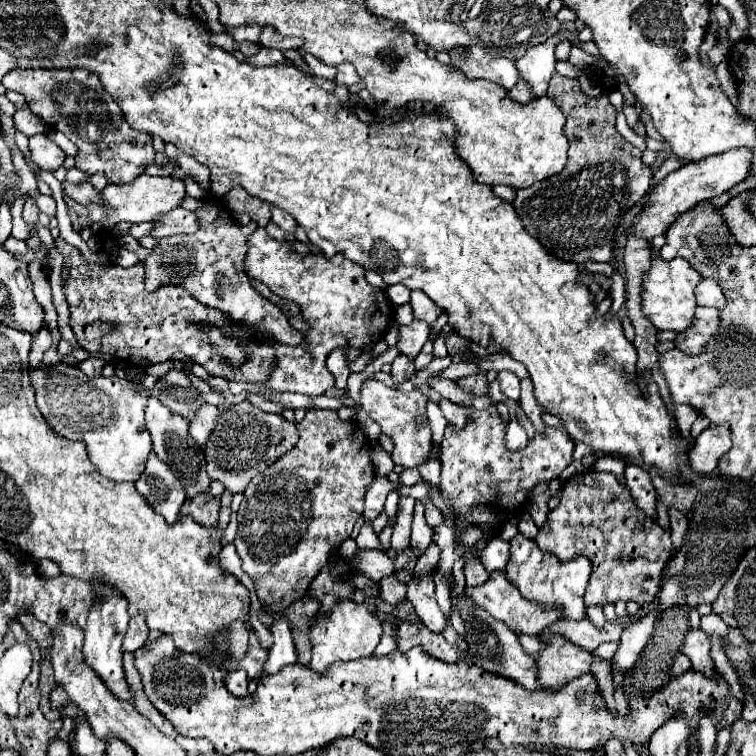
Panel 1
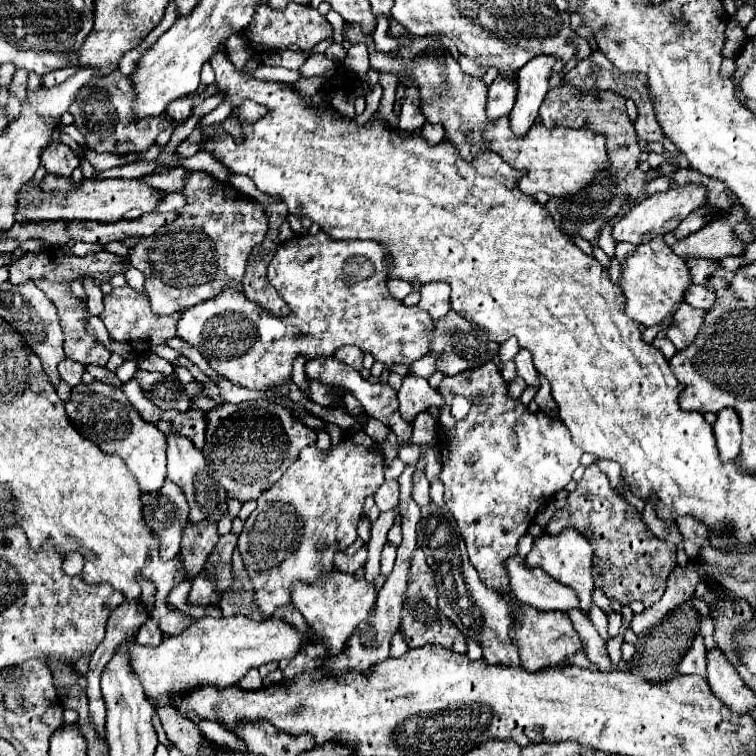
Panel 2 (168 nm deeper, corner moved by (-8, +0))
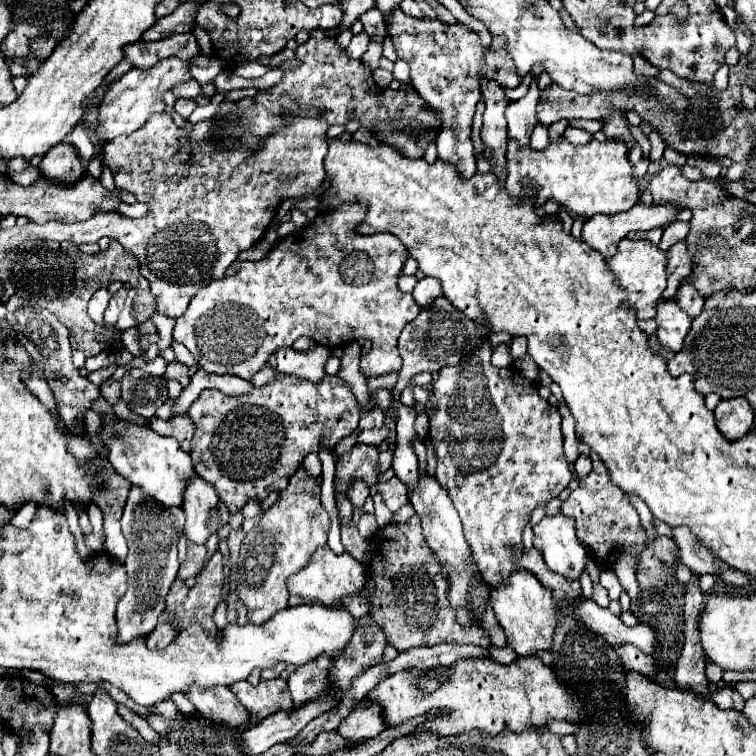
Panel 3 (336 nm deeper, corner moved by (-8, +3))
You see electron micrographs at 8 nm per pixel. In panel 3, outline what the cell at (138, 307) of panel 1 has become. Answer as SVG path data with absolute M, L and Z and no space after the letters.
M120 288L116 294L112 294L110 304L108 304L106 312L104 312L104 322L106 322L108 326L114 326L114 324L116 324L120 312L122 312L124 300L126 300L126 288Z

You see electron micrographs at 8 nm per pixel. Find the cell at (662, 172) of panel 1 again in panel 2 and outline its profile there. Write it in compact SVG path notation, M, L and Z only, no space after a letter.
M660 175L660 177L656 177L656 179L652 179L652 181L648 183L646 193L648 193L648 195L652 195L652 193L658 193L658 191L666 191L668 187L670 187L670 177Z

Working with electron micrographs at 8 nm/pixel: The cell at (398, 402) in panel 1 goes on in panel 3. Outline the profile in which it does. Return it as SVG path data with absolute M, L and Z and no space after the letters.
M314 344L308 350L276 350L266 362L266 366L284 372L284 374L294 374L298 378L306 378L310 382L320 382L324 378L324 364L330 358L330 348Z

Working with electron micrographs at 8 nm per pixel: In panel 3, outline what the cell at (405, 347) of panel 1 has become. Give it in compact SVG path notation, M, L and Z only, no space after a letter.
M348 204L348 206L340 206L340 210L330 210L330 212L320 212L316 216L316 220L304 228L302 232L296 232L296 234L290 234L286 238L282 238L268 254L266 258L258 260L258 262L240 262L236 260L228 270L226 270L226 276L222 280L216 280L216 282L210 282L208 286L200 288L200 292L196 292L196 298L192 298L188 310L176 318L176 326L174 326L174 340L176 342L182 342L190 352L192 356L196 358L196 364L206 370L206 372L212 372L212 374L232 374L232 376L240 376L244 380L250 380L260 368L264 368L266 360L270 358L272 352L276 352L278 348L284 348L284 346L292 346L296 338L300 336L308 336L312 338L314 342L318 344L324 344L324 346L330 346L330 348L336 348L336 346L344 346L344 344L350 344L354 338L370 338L372 340L372 347L368 353L363 355L360 360L360 369L364 376L376 378L376 376L386 376L390 372L398 372L400 366L402 366L402 358L398 354L398 336L402 332L402 328L412 322L412 318L416 318L416 314L420 312L420 306L416 306L416 300L412 298L412 294L404 294L400 292L398 288L398 278L400 278L400 272L408 260L408 250L402 246L402 242L392 236L392 234L372 234L372 236L364 236L364 234L358 234L356 226L360 224L360 220L366 218L366 212L364 210L364 204Z

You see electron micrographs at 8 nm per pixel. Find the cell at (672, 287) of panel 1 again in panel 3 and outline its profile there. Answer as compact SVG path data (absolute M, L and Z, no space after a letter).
M622 238L618 244L618 252L606 262L612 274L616 276L616 284L626 292L626 302L636 312L636 316L642 320L654 318L656 302L666 288L666 252L662 252L648 240Z

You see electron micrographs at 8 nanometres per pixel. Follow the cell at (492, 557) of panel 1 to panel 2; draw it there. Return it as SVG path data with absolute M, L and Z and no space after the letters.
M512 555L506 561L512 595L528 607L540 611L570 611L578 607L578 597L566 585L548 577L542 569L524 569L522 557Z

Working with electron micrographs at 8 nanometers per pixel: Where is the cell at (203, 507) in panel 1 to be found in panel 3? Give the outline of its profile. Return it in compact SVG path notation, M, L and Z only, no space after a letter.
M188 544L186 560L180 564L178 578L180 578L180 580L186 580L186 578L190 578L190 576L196 576L196 574L200 572L200 568L202 568L204 556L206 556L206 548L204 548L204 546L198 546L198 544Z

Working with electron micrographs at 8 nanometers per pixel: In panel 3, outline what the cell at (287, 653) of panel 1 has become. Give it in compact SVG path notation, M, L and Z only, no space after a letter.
M322 656L314 662L308 662L296 668L288 678L288 690L292 694L294 706L308 702L308 698L320 698L320 694L328 694L328 670L332 668L332 660Z

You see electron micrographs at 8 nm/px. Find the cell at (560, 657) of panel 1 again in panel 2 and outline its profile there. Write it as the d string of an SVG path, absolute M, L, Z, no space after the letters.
M518 603L518 605L522 607L522 617L516 619L516 613L512 613L514 615L514 629L510 635L520 649L522 667L526 671L542 671L542 669L550 669L550 667L558 667L558 665L568 665L568 655L582 651L582 641L580 641L578 633L574 631L566 613L562 613L562 611L536 611L536 609L526 607L522 603Z

